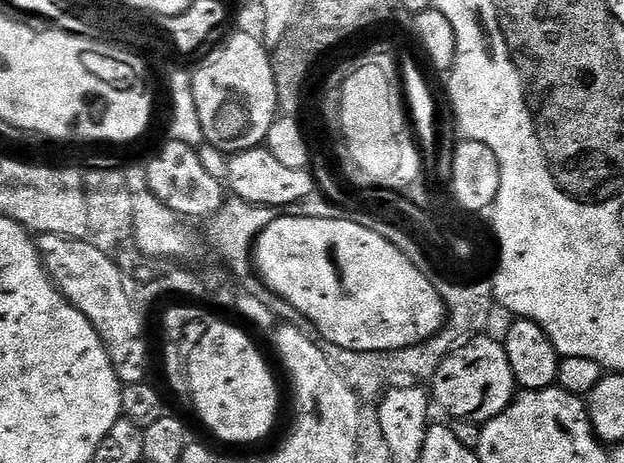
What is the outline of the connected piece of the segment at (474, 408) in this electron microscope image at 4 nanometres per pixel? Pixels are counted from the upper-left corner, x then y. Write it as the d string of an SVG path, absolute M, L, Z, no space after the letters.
M486 335L473 338L465 347L453 351L437 367L429 382L429 393L434 404L456 421L486 423L511 406L517 396L513 367L509 367L509 355L501 342L494 342Z

